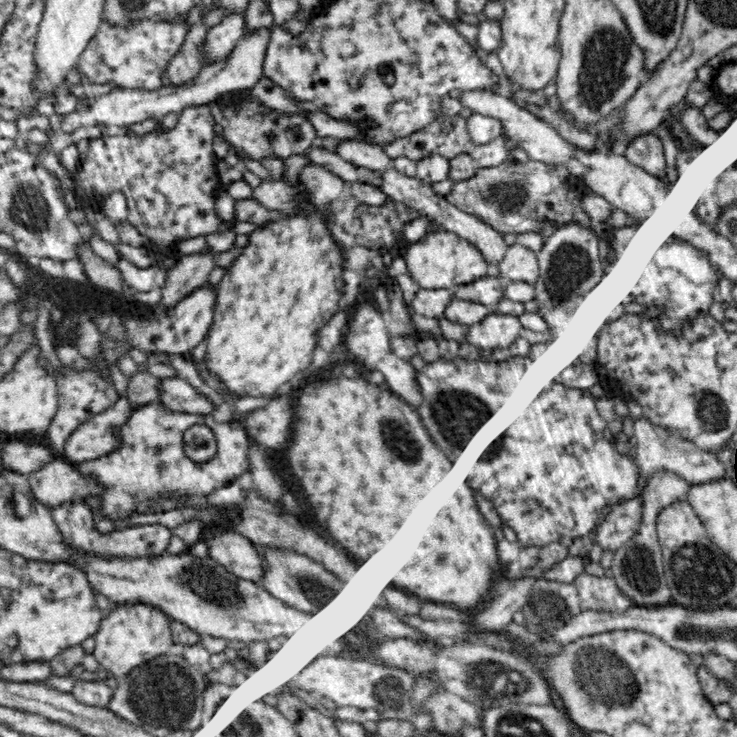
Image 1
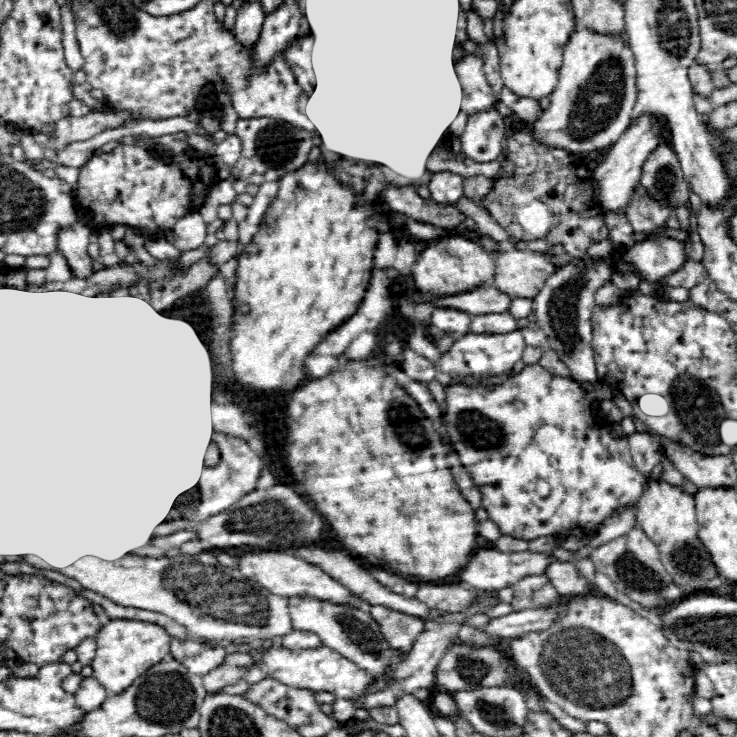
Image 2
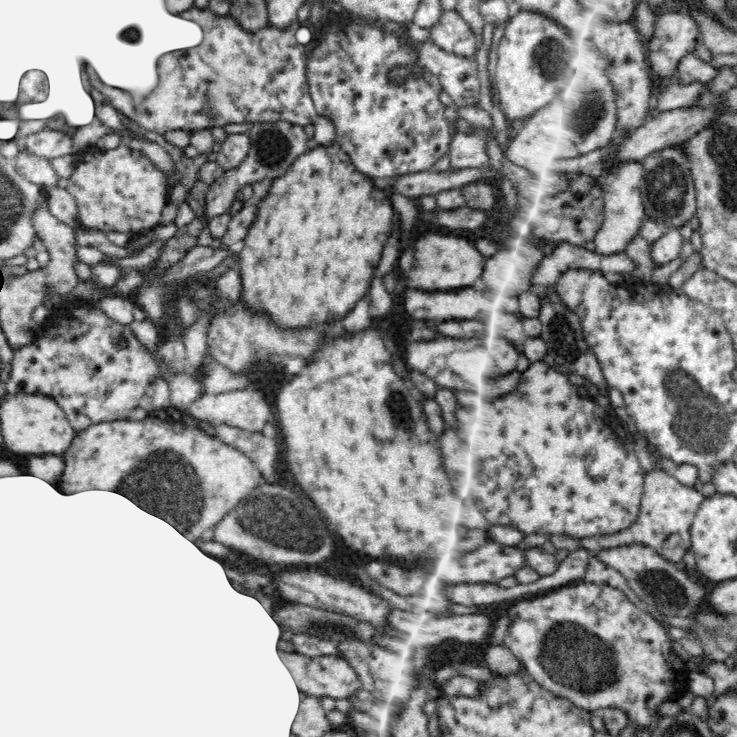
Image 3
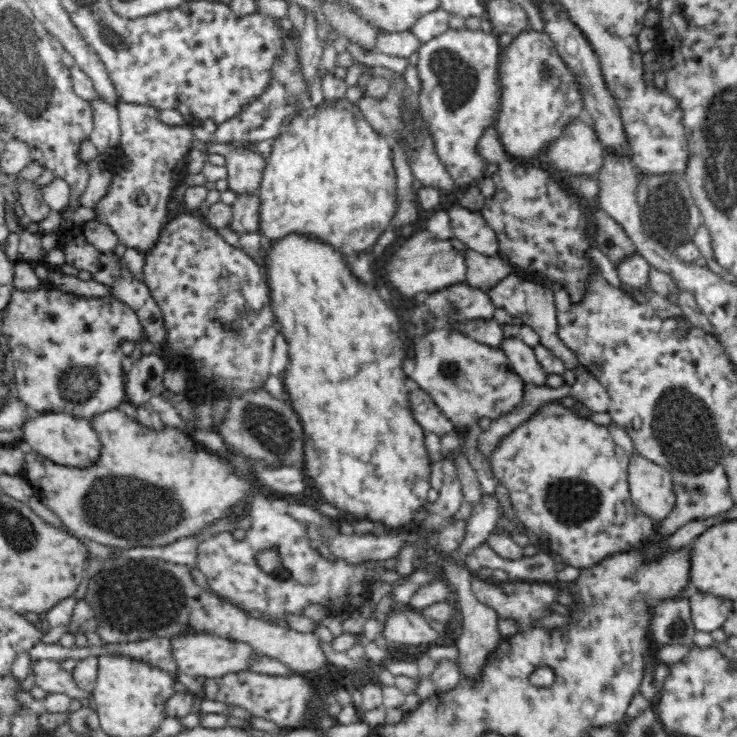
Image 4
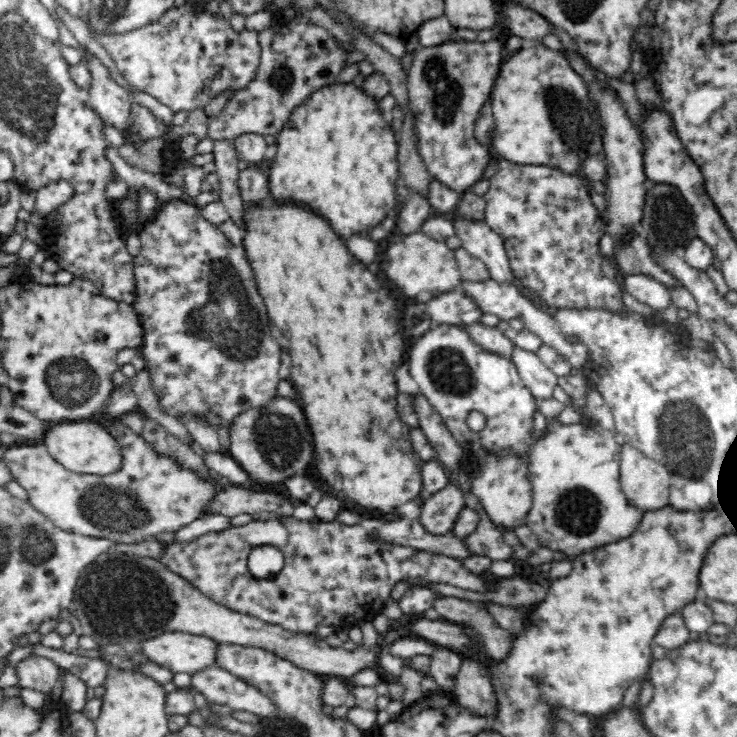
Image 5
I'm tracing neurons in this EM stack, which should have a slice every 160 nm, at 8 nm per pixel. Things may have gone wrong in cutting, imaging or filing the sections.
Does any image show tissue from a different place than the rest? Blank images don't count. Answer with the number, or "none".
none

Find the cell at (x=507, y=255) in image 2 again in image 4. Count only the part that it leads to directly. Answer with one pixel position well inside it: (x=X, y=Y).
(x=484, y=272)

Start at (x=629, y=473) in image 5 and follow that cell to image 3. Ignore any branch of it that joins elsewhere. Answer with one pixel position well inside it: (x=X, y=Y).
(x=668, y=509)

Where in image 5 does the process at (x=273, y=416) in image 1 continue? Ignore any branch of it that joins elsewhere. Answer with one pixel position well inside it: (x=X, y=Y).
(x=152, y=495)

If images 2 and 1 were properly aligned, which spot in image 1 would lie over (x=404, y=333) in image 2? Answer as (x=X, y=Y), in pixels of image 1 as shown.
(x=391, y=322)

